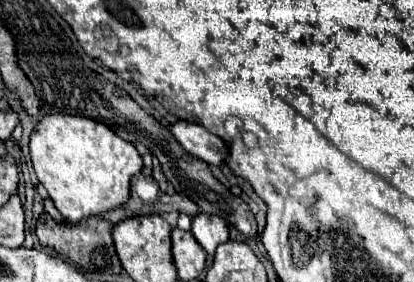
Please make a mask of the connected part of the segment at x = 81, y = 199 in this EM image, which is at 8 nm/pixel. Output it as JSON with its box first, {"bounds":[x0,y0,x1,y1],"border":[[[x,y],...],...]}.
{"bounds":[31,114,143,222],"border":[[[45,114],[31,134],[31,162],[39,182],[47,188],[55,208],[71,222],[79,222],[89,216],[101,216],[111,208],[119,208],[129,200],[129,180],[141,172],[143,162],[133,144],[121,140],[113,130],[101,122],[71,116],[71,114]]]}

